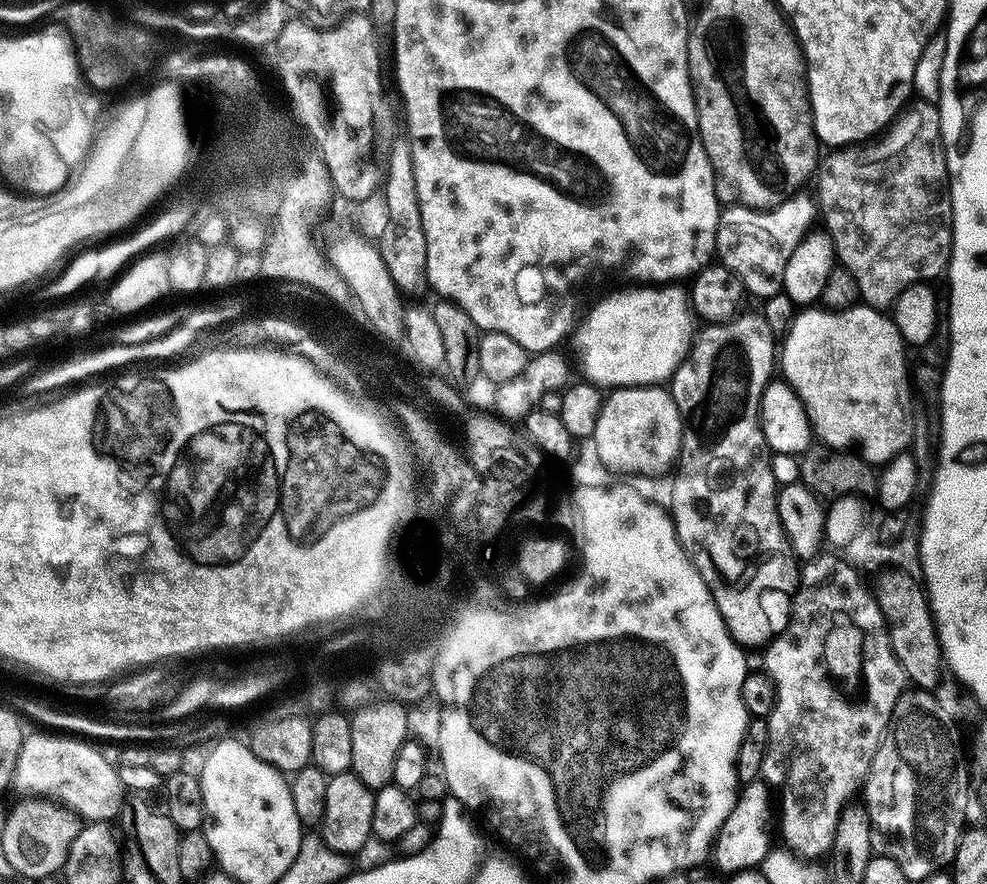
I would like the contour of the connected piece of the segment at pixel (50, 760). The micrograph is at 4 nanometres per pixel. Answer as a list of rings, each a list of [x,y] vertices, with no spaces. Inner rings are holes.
[[[40,730],[25,735],[22,746],[18,750],[16,765],[12,771],[11,787],[17,788],[19,795],[24,798],[43,798],[63,806],[69,812],[76,813],[84,822],[112,822],[119,817],[125,807],[126,790],[120,781],[120,774],[115,763],[108,760],[95,748],[95,743],[72,734],[53,734],[48,730]]]

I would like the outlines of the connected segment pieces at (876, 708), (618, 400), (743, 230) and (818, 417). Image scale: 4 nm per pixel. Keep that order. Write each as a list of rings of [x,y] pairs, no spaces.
[[[821,554],[803,565],[800,573],[800,583],[791,597],[792,614],[788,618],[786,630],[769,640],[763,649],[763,671],[768,673],[776,687],[776,701],[774,710],[768,721],[768,749],[764,755],[763,779],[769,785],[780,784],[780,804],[778,800],[778,820],[780,816],[780,836],[783,847],[793,855],[805,862],[816,862],[816,859],[827,857],[832,850],[832,843],[836,841],[836,831],[840,828],[840,816],[845,808],[857,799],[858,793],[863,789],[864,780],[868,777],[868,771],[872,765],[874,754],[878,750],[884,731],[888,729],[888,723],[892,721],[894,706],[900,696],[905,692],[909,683],[907,673],[900,665],[896,657],[896,651],[892,648],[890,629],[884,619],[884,611],[880,608],[880,602],[876,599],[873,589],[864,585],[861,569],[855,564],[849,563],[843,555],[827,556]]]
[[[641,386],[638,388],[614,388],[604,396],[604,404],[600,408],[600,414],[598,416],[598,426],[594,426],[594,434],[591,437],[597,443],[599,457],[602,458],[602,462],[608,468],[612,469],[613,473],[620,474],[620,472],[626,472],[626,474],[636,473],[638,475],[656,476],[667,473],[669,471],[668,467],[671,464],[673,467],[677,463],[680,454],[680,438],[683,435],[684,420],[682,419],[682,413],[680,413],[678,406],[674,402],[671,391],[664,386]]]
[[[804,190],[797,191],[772,208],[728,206],[721,211],[716,227],[716,256],[743,282],[745,289],[759,298],[778,295],[784,286],[786,262],[794,254],[794,246],[813,231],[818,220],[818,204]]]
[[[863,302],[835,310],[808,306],[795,313],[783,333],[778,348],[778,368],[784,371],[782,379],[802,398],[815,439],[823,447],[851,450],[867,464],[885,466],[900,452],[909,451],[912,442],[914,396],[910,387],[910,364],[908,368],[904,351],[906,345],[898,326],[891,315],[879,308],[870,308]]]

